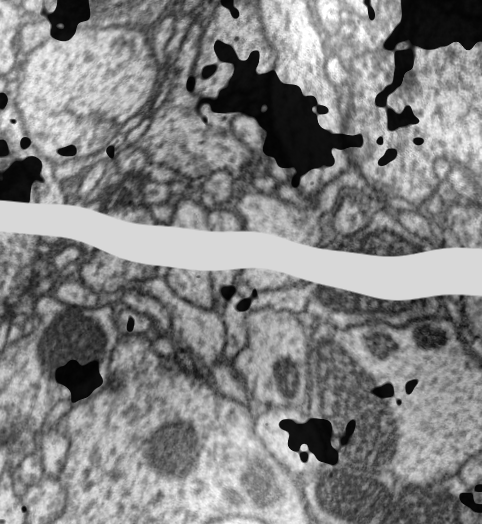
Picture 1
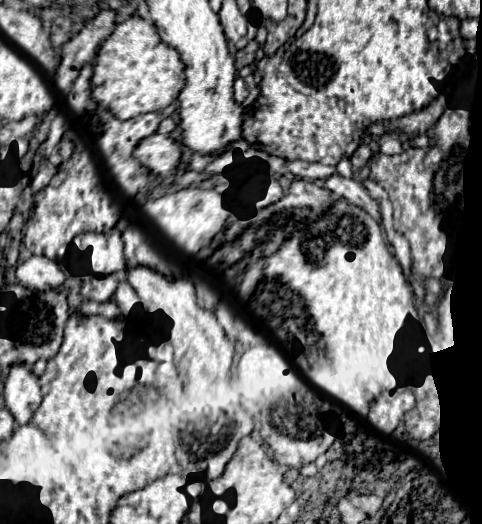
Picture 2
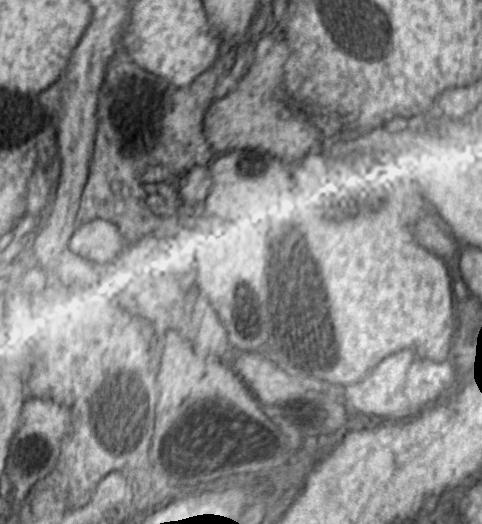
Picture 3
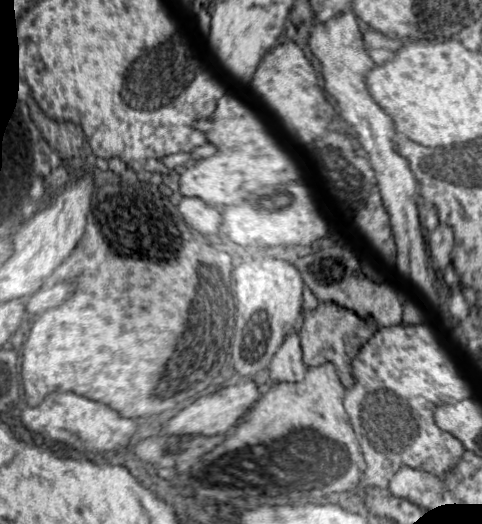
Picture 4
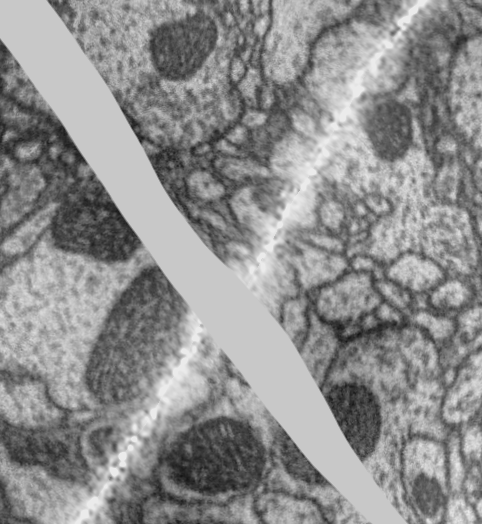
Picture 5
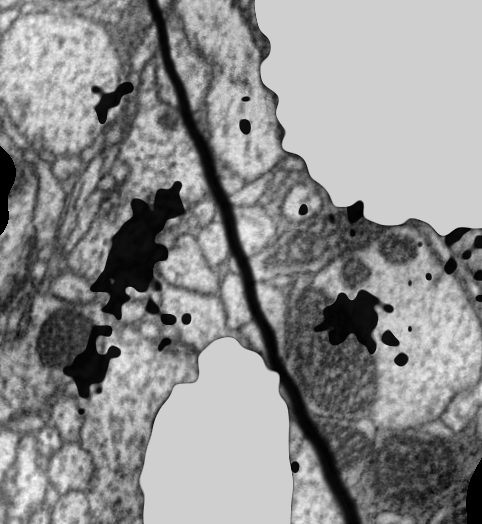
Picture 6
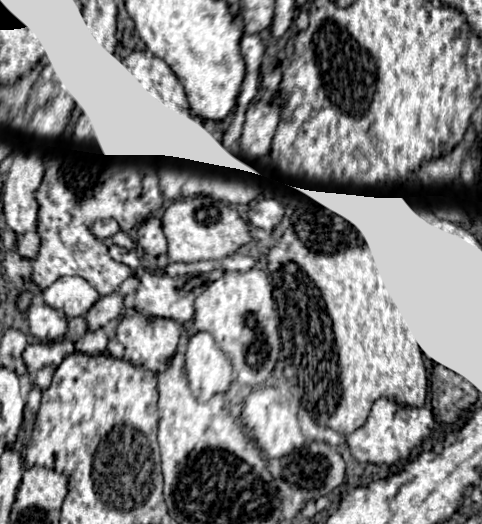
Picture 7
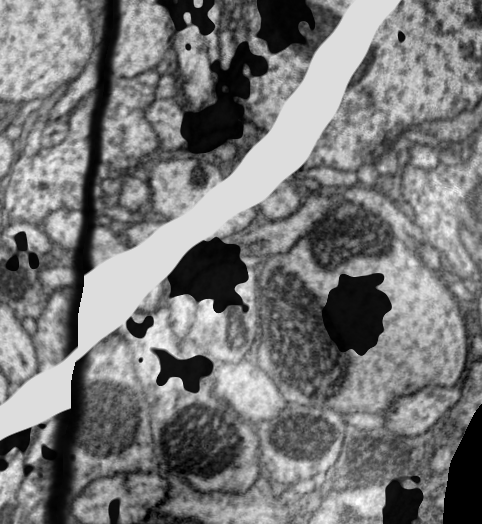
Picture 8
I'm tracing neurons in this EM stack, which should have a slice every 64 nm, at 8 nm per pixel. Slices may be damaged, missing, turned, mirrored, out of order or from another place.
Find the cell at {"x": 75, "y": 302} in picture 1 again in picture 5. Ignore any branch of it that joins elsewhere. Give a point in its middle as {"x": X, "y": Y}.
{"x": 453, "y": 293}

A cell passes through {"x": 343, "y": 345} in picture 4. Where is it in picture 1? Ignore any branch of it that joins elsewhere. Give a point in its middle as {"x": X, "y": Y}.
{"x": 189, "y": 281}

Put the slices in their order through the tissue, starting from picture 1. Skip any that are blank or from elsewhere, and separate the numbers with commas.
1, 6, 2, 8, 5, 7, 3, 4

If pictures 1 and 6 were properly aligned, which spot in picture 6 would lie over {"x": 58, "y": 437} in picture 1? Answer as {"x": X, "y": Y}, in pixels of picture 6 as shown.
{"x": 70, "y": 413}

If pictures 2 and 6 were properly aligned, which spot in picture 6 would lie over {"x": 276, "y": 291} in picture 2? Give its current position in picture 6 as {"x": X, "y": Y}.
{"x": 322, "y": 297}

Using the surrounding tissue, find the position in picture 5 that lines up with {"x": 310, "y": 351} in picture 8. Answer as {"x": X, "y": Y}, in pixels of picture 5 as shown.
{"x": 125, "y": 358}

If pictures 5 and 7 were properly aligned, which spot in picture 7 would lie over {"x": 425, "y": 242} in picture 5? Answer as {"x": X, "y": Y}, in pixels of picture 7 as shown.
{"x": 54, "y": 265}

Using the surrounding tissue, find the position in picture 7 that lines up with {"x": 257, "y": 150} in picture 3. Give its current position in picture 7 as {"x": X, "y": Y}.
{"x": 211, "y": 196}

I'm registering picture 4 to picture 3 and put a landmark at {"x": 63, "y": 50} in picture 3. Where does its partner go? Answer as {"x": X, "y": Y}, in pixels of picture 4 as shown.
{"x": 400, "y": 117}

